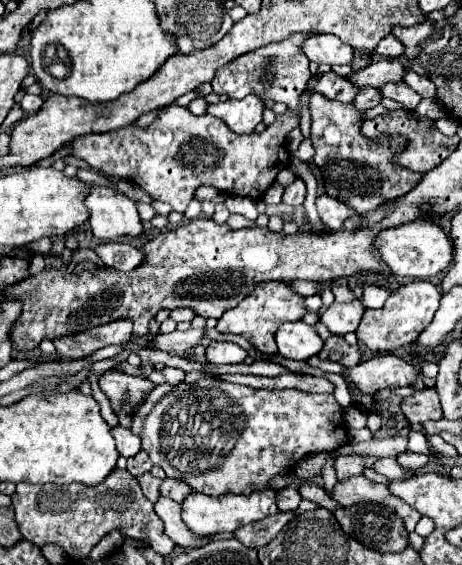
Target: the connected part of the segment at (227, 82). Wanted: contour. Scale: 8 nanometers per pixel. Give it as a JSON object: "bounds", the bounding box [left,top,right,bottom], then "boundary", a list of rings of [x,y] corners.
{"bounds":[197,32,315,113],"boundary":[[[297,32],[295,36],[289,36],[283,42],[273,42],[267,44],[263,48],[257,48],[253,52],[247,52],[235,60],[231,60],[229,64],[225,64],[223,68],[217,70],[215,78],[207,84],[201,84],[197,88],[197,92],[201,92],[203,96],[215,92],[219,96],[227,96],[227,98],[245,98],[249,92],[261,96],[261,100],[273,100],[273,102],[283,102],[291,108],[293,112],[299,113],[299,102],[301,92],[307,88],[307,80],[311,78],[312,73],[309,72],[309,64],[307,64],[307,56],[303,56],[301,52],[301,44],[303,40],[307,40],[307,36],[315,36],[313,32]]]}

